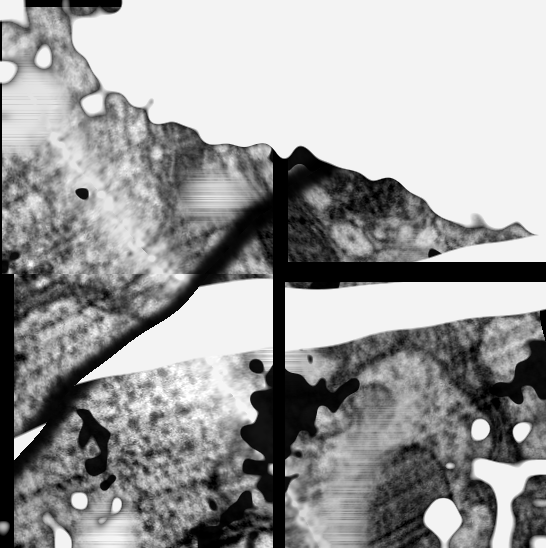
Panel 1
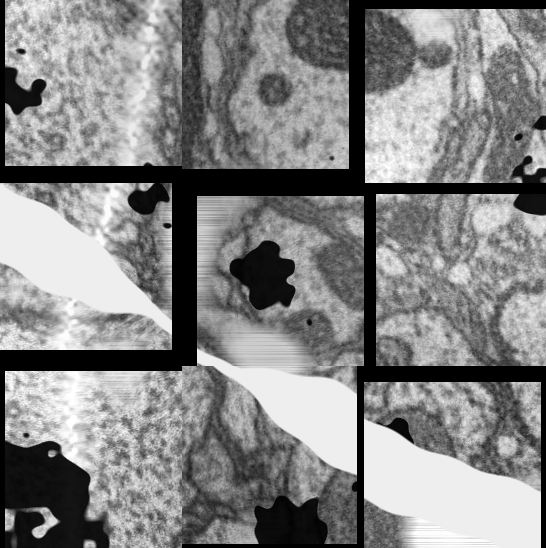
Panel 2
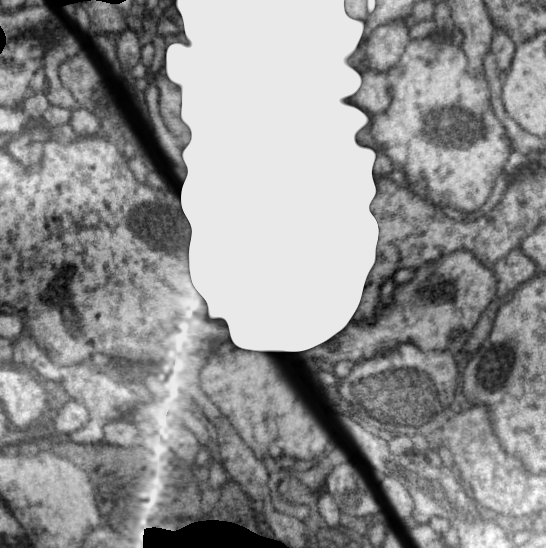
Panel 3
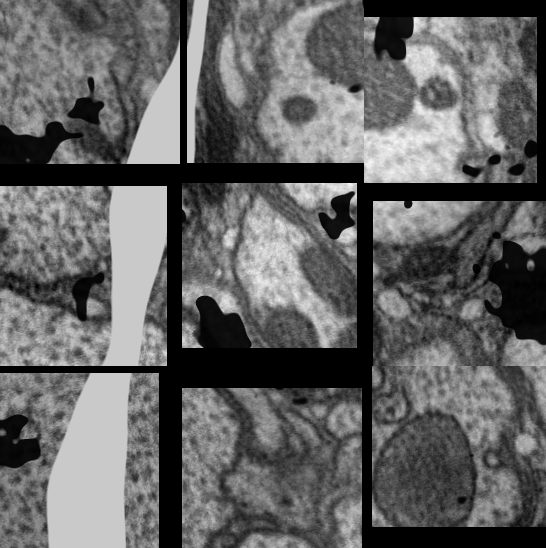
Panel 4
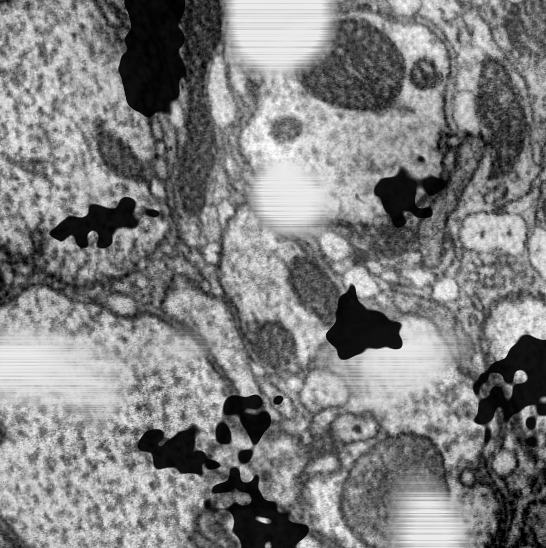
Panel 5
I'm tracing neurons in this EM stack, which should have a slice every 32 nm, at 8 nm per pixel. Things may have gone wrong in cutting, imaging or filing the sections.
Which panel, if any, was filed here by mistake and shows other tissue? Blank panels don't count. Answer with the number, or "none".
3

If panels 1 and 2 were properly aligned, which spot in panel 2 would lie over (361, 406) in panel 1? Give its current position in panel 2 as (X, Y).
(386, 355)

